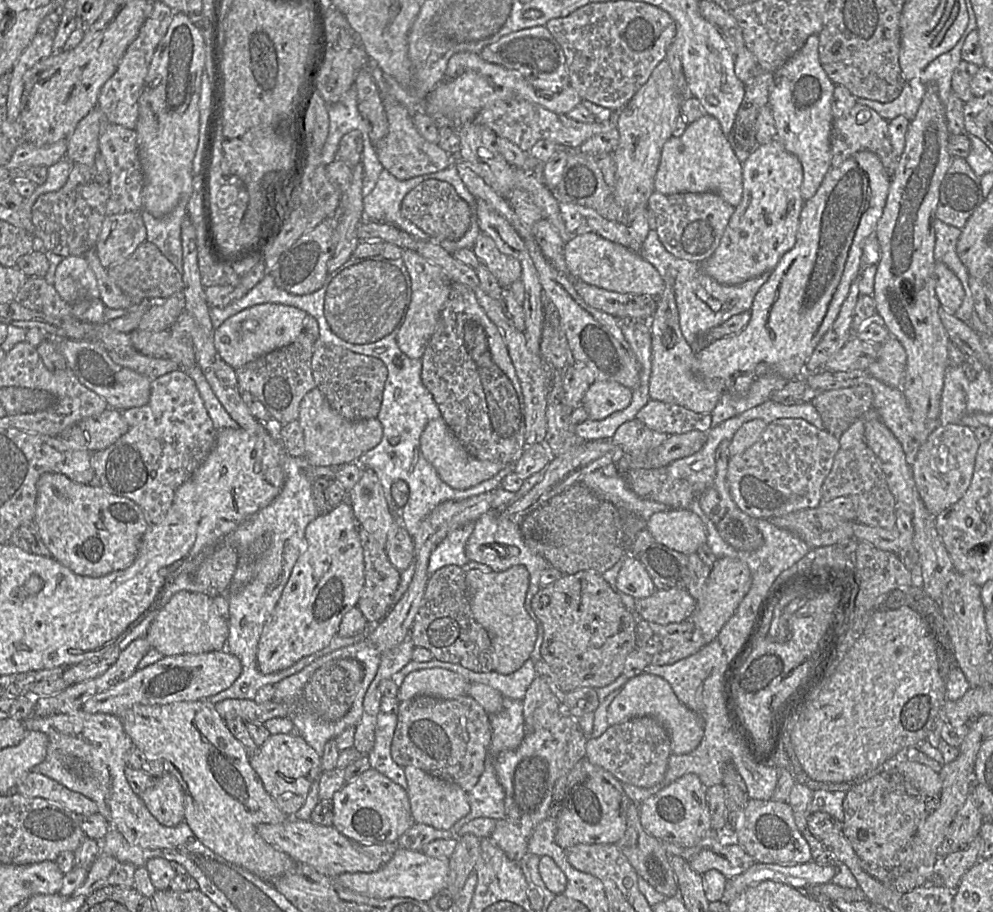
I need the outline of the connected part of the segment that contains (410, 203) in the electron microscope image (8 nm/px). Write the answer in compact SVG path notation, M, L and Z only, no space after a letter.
M428 179L404 197L400 213L434 240L457 240L468 231L474 217L474 207L462 199L451 184Z

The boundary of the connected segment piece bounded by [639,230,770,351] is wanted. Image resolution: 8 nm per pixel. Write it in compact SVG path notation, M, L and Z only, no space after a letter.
M650 230L639 253L659 272L665 285L670 283L670 292L674 294L681 331L688 344L696 351L708 344L703 342L706 332L732 316L751 309L756 293L770 274L764 273L737 285L721 284L704 273L702 263L681 260L669 253L655 230Z

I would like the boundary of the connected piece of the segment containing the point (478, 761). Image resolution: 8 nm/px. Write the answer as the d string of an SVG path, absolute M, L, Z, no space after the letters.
M420 695L399 703L391 756L402 768L417 767L457 784L468 793L478 783L487 760L491 760L491 741L489 714L471 696L441 699Z

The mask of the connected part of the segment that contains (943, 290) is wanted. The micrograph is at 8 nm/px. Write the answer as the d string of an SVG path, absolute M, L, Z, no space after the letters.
M942 262L935 266L935 292L941 308L954 315L961 307L965 292L956 274Z

